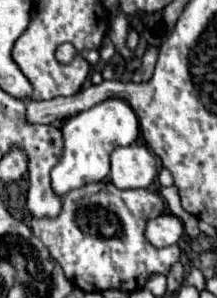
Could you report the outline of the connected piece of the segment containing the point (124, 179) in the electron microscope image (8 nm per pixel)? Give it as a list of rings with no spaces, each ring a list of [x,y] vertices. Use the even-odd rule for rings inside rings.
[[[141,144],[115,148],[111,154],[111,182],[121,188],[147,188],[157,176],[155,156]]]

